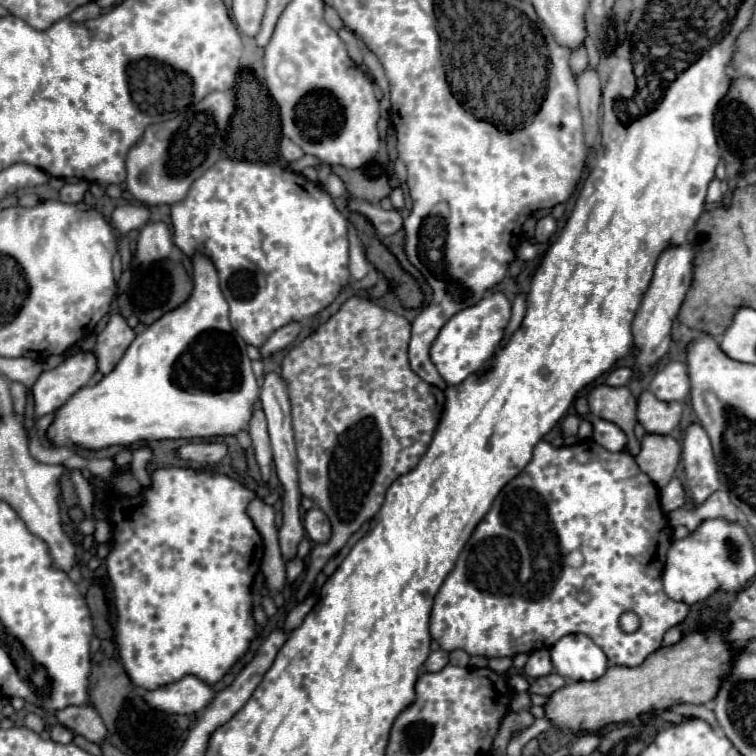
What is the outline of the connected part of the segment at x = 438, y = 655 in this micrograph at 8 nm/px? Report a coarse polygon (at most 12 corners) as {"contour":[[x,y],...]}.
{"contour":[[433,651],[425,671],[441,671],[449,663],[447,651]]}

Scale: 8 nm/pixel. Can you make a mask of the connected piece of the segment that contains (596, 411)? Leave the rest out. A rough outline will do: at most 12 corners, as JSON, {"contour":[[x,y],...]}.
{"contour":[[597,385],[591,415],[611,419],[627,435],[631,455],[637,399],[627,387]]}

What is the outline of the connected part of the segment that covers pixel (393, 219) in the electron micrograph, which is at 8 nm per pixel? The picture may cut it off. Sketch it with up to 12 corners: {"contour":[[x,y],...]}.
{"contour":[[347,199],[349,211],[369,219],[377,235],[393,235],[401,229],[399,211],[385,211],[379,205]]}

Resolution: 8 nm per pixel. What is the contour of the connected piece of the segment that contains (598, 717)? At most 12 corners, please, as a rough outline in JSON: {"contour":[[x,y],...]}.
{"contour":[[717,631],[557,689],[545,719],[597,733],[701,705],[729,673]]}

